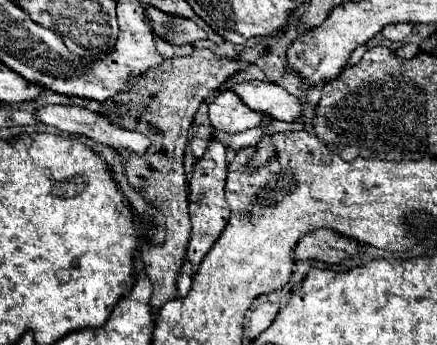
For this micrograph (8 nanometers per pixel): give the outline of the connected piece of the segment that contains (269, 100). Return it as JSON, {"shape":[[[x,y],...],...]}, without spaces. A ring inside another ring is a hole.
{"shape":[[[242,81],[234,85],[234,93],[250,109],[268,113],[272,119],[278,121],[292,123],[302,115],[300,99],[270,81]]]}

